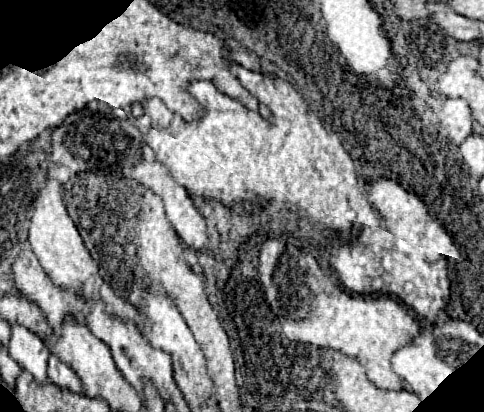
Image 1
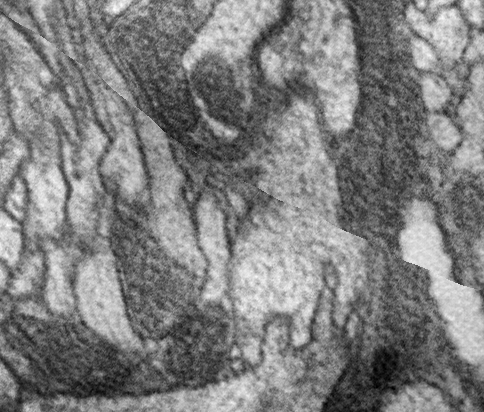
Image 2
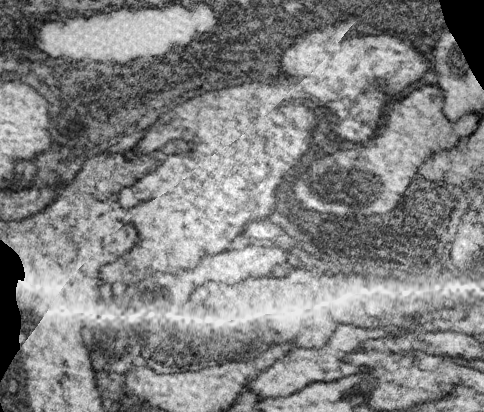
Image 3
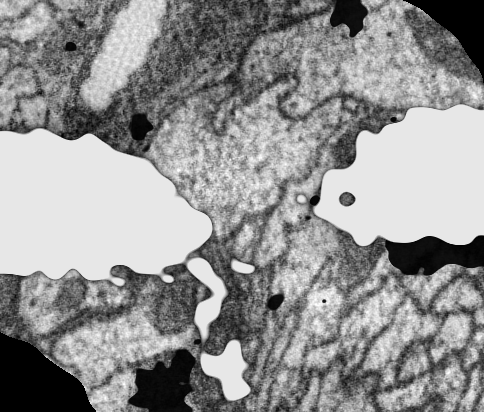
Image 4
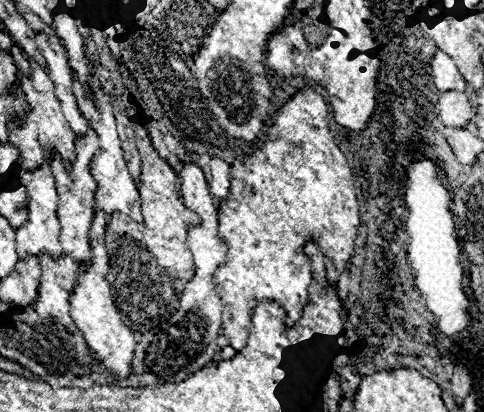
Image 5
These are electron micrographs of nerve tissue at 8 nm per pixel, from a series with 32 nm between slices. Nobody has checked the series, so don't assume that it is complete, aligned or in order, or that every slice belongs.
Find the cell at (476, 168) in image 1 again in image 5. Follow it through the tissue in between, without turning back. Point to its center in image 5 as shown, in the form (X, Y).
(455, 110)

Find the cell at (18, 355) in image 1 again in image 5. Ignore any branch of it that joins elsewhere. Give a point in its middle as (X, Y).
(2, 256)

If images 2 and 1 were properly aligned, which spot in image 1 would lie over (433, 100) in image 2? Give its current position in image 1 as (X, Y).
(471, 147)

